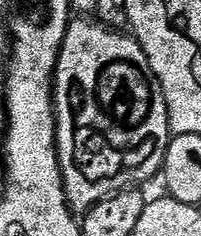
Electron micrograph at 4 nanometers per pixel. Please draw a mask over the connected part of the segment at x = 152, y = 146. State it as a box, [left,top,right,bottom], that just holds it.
[53,19,172,215]

